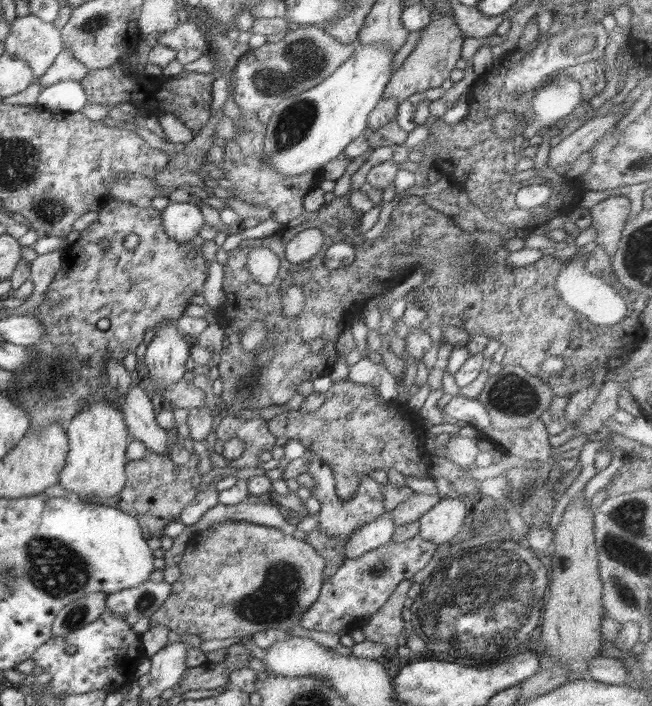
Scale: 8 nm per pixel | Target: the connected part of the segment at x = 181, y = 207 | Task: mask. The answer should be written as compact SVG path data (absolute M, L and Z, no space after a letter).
M173 202L161 211L161 223L164 224L165 235L176 243L189 242L199 235L204 221L203 212L196 202Z

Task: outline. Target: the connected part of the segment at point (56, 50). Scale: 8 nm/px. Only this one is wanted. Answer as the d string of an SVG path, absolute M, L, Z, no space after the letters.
M17 16L6 29L8 37L4 40L5 53L26 62L36 79L48 71L63 50L60 28L37 16Z

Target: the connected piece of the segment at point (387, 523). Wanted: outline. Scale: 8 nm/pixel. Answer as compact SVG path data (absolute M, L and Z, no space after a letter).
M386 511L378 519L374 519L374 521L356 529L346 541L344 560L362 556L364 552L388 543L392 534L394 534L395 528L396 523L392 519L392 513Z

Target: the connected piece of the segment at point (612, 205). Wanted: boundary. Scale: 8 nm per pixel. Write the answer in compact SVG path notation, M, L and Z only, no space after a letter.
M614 195L589 208L592 216L592 228L596 228L598 249L603 249L610 256L617 250L626 220L630 214L630 200L624 195Z

